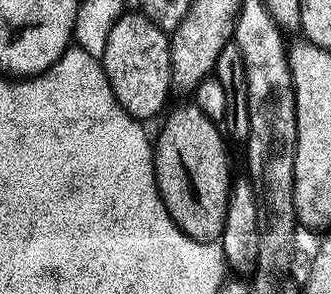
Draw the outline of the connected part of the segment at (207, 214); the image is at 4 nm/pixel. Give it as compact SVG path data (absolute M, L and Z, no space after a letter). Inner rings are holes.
M195 103L180 105L172 114L170 113L163 118L164 130L154 137L156 186L160 198L166 203L166 211L170 211L174 223L182 232L190 235L190 239L219 241L226 223L228 192L232 190L234 180L234 173L228 170L228 149L224 146L224 137L216 130L219 129L217 122L202 115L202 111Z

